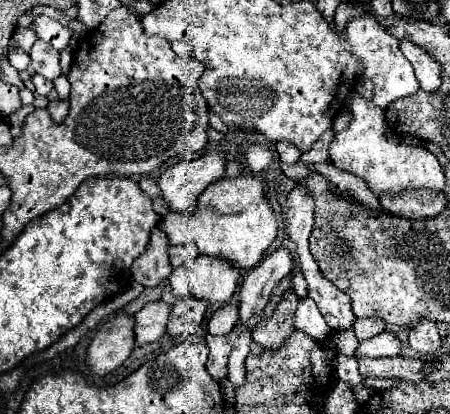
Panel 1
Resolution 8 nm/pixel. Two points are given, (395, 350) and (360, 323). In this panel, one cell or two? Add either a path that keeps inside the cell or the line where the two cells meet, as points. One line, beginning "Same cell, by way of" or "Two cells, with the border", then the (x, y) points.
Two cells, with the border (360, 341), (370, 340), (371, 338), (373, 338), (373, 336), (377, 336), (377, 334), (381, 334), (382, 331), (386, 330)

